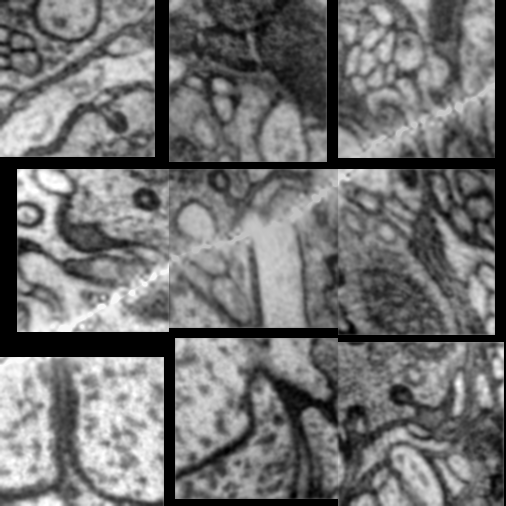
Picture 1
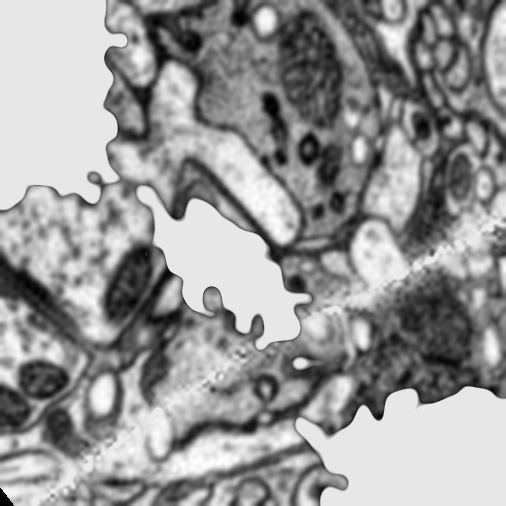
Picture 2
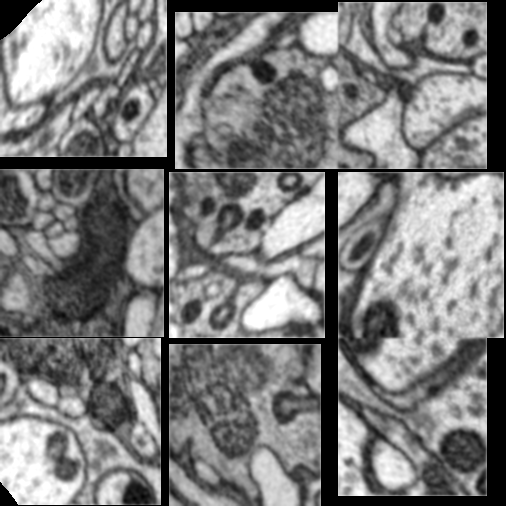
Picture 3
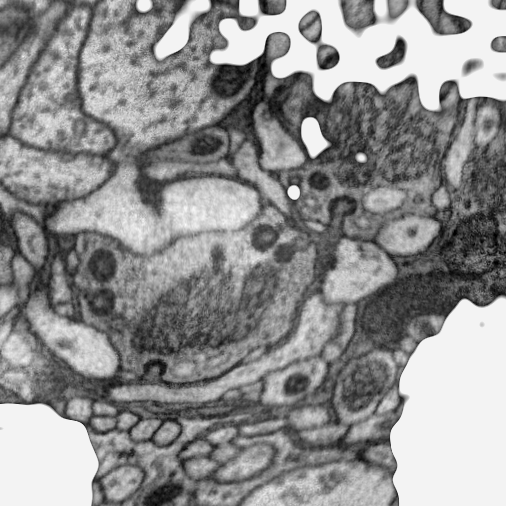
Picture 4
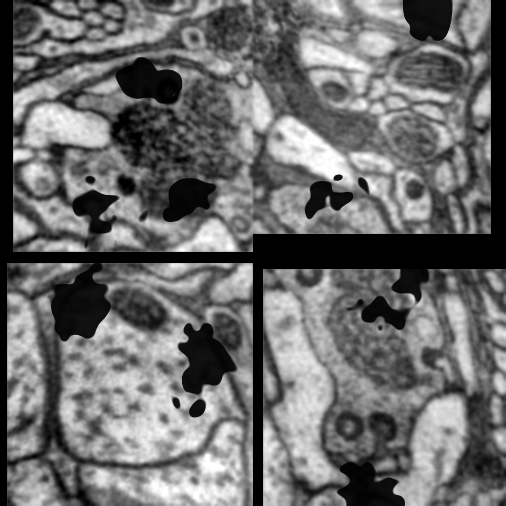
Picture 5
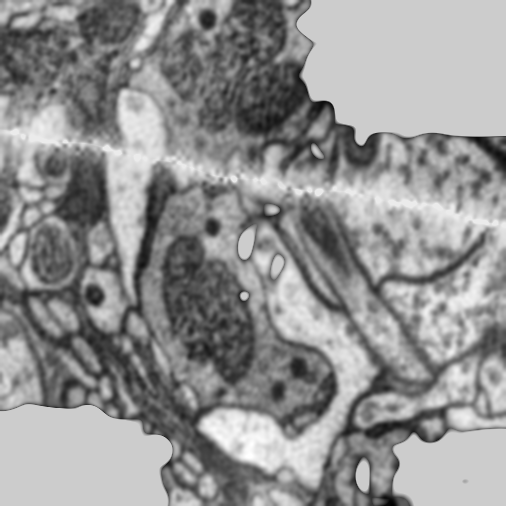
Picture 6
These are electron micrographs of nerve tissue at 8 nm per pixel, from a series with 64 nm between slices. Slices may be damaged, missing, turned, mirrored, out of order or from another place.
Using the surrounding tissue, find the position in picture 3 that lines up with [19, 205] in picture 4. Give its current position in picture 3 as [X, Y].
[433, 73]

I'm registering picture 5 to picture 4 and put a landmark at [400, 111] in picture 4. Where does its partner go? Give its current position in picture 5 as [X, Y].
[176, 122]

